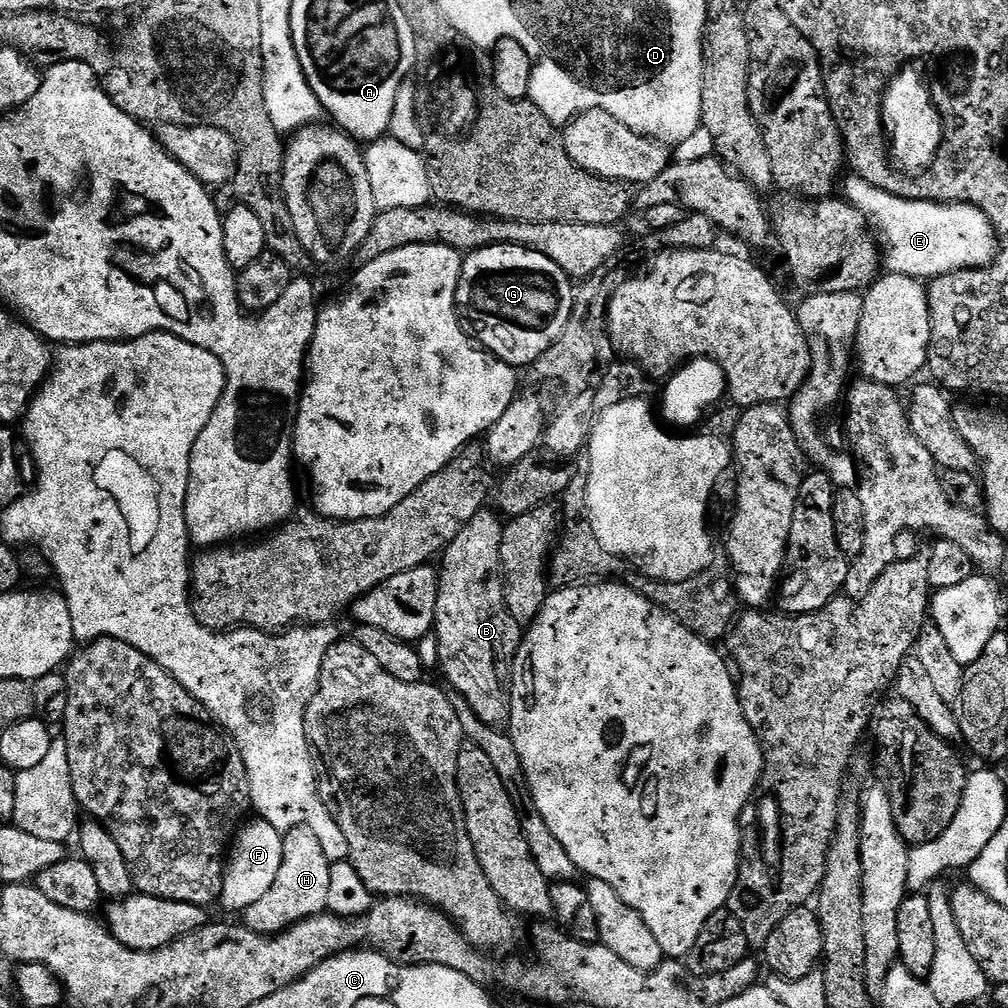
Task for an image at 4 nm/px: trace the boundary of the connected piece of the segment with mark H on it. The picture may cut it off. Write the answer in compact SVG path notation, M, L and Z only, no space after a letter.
M295 828L285 832L282 870L278 870L278 878L274 878L274 886L266 890L266 895L244 909L242 913L244 927L259 932L261 936L274 936L288 931L306 918L325 915L328 912L332 866L333 861L326 858L322 842L318 842L314 830Z

